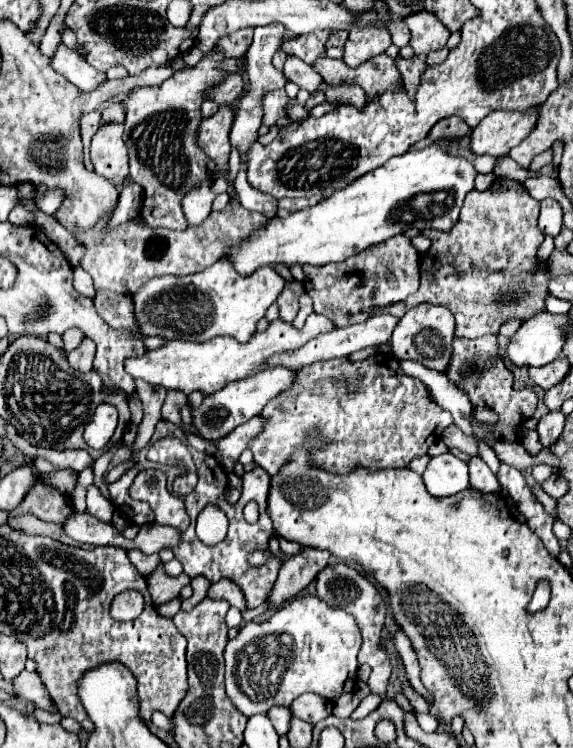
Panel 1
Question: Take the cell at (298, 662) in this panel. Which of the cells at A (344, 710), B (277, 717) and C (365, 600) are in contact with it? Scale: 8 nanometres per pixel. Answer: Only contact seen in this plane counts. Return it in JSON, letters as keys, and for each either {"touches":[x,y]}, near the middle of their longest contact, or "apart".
{"A":{"touches":[343,694]},"B":{"touches":[276,706]},"C":{"touches":[348,614]}}

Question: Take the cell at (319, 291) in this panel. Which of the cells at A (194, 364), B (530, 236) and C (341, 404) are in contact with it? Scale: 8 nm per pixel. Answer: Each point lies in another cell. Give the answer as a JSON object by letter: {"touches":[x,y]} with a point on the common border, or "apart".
{"A":{"touches":[326,317]},"B":{"touches":[408,295]},"C":"apart"}

